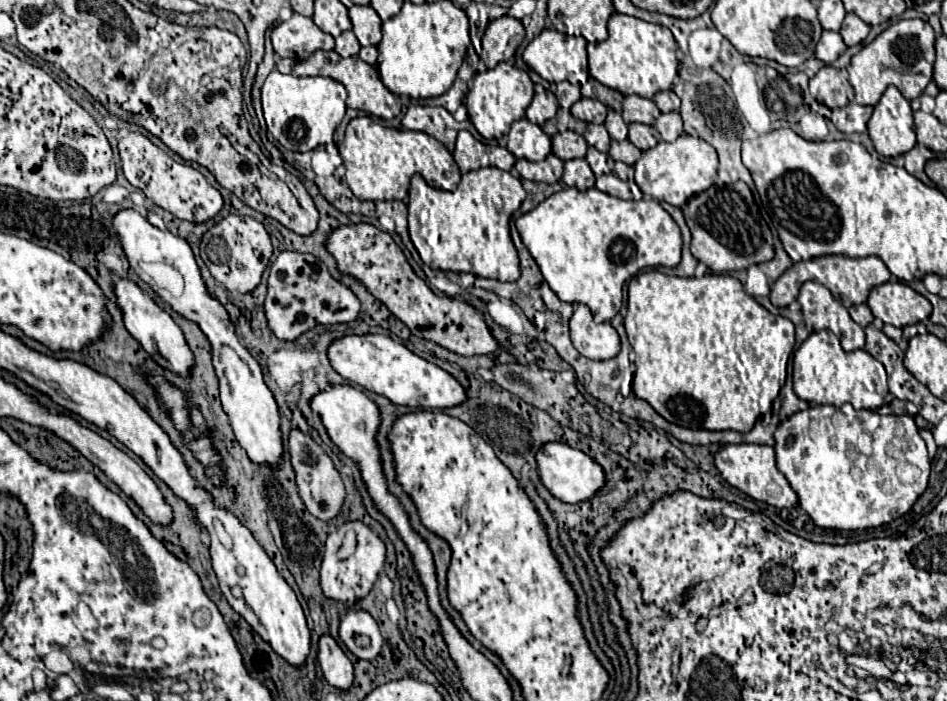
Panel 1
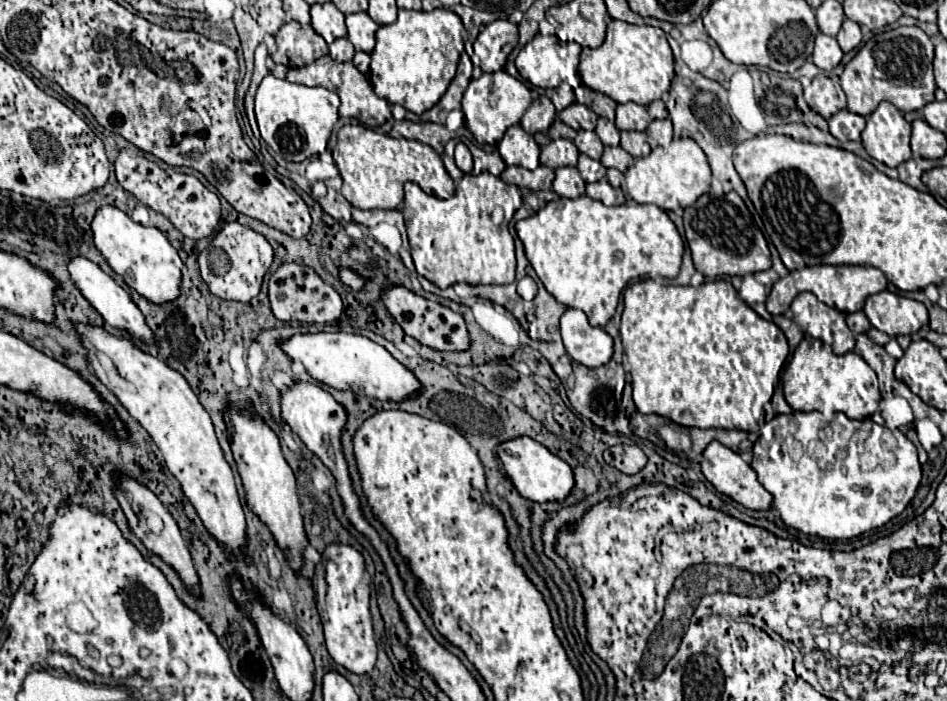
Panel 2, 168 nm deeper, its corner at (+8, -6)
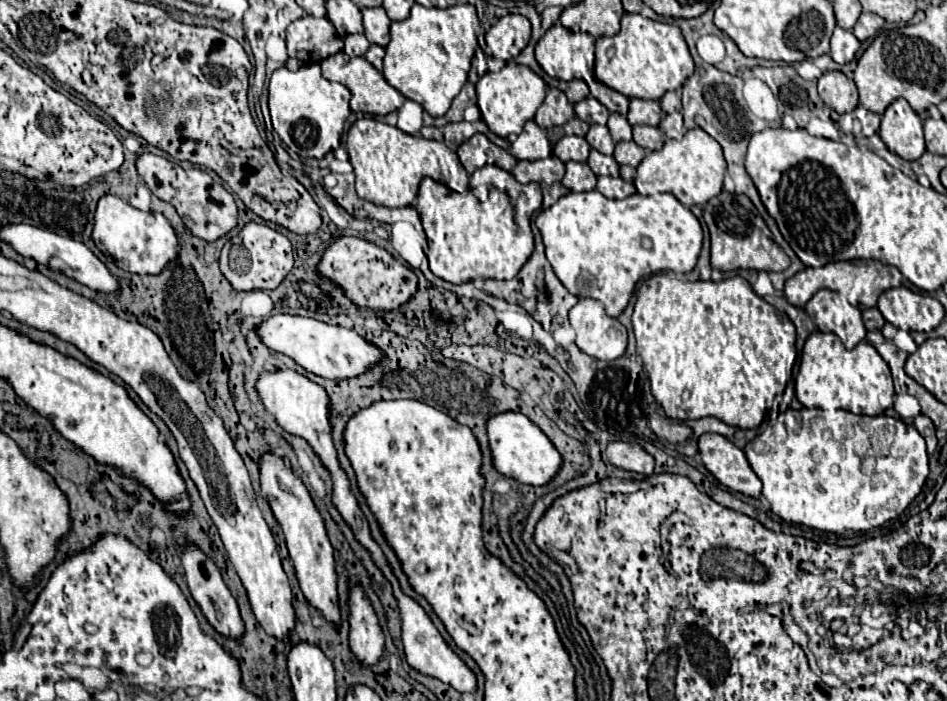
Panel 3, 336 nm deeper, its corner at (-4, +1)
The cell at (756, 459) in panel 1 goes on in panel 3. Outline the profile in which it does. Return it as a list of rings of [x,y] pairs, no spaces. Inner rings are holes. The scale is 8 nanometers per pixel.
[[[705,433],[699,437],[699,453],[705,467],[721,485],[739,491],[747,497],[761,497],[761,479],[751,469],[747,455],[735,443],[719,433]]]

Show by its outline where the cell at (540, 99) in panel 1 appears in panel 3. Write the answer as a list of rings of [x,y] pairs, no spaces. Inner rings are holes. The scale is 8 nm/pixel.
[[[549,89],[543,105],[535,113],[535,123],[541,129],[547,129],[555,125],[565,125],[573,117],[573,105],[567,101],[565,93],[559,89]]]

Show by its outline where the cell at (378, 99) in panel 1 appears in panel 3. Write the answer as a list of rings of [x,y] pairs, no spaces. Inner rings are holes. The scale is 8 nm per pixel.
[[[343,51],[327,57],[321,61],[321,73],[325,79],[329,81],[337,81],[341,85],[345,85],[349,91],[351,91],[351,109],[357,113],[369,113],[369,115],[389,115],[393,111],[397,111],[403,103],[405,103],[405,97],[393,89],[385,77],[381,75],[381,71],[377,71],[371,63],[367,63],[365,57],[353,57],[347,61],[347,55]]]

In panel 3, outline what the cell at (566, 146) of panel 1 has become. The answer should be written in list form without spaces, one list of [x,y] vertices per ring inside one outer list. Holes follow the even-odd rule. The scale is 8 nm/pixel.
[[[571,135],[571,137],[563,137],[561,141],[557,141],[553,145],[552,153],[563,163],[567,163],[567,161],[585,161],[589,157],[589,149],[591,147],[585,141],[585,137]]]

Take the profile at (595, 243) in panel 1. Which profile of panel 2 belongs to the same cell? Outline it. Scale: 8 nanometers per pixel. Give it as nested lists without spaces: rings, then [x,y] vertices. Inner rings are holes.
[[[579,196],[575,200],[555,198],[533,216],[517,222],[515,230],[525,244],[525,254],[547,292],[553,294],[557,302],[583,310],[589,318],[589,324],[601,328],[613,318],[621,290],[631,280],[641,276],[677,278],[685,252],[683,240],[667,212],[655,204],[638,204],[633,200],[620,206],[605,206],[589,196]]]

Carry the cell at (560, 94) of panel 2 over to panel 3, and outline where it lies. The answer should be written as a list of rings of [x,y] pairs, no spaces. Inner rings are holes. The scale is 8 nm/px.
[[[573,79],[573,81],[567,83],[565,95],[567,95],[567,99],[569,99],[571,103],[577,103],[577,101],[581,101],[581,99],[585,99],[585,97],[589,95],[589,87],[587,87],[585,81],[577,81],[577,79]]]

